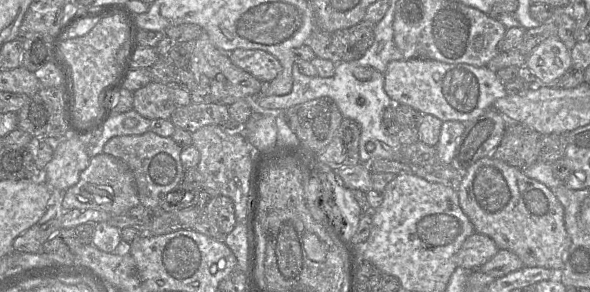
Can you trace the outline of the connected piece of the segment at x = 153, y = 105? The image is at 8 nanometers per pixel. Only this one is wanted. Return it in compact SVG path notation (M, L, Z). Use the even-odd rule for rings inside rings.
M151 81L133 92L133 109L147 119L170 119L175 108L171 85Z

